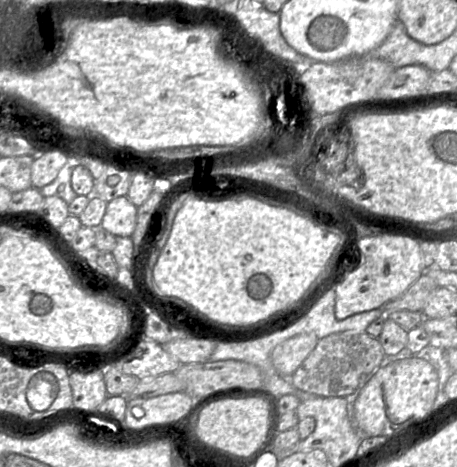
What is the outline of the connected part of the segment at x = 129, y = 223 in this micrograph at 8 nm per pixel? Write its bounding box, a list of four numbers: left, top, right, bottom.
[100,196,137,237]

